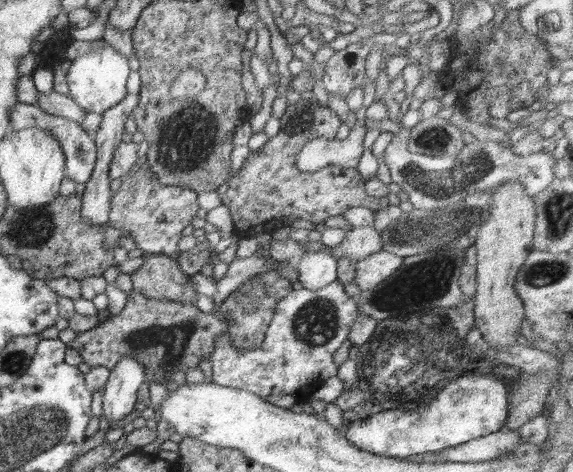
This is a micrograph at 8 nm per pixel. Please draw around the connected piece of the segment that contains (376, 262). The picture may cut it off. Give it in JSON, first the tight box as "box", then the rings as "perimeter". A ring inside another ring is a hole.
{"box":[354,249,404,290],"perimeter":[[[385,249],[369,255],[357,262],[354,283],[359,288],[371,290],[386,278],[389,278],[403,264],[404,258],[387,252]]]}

